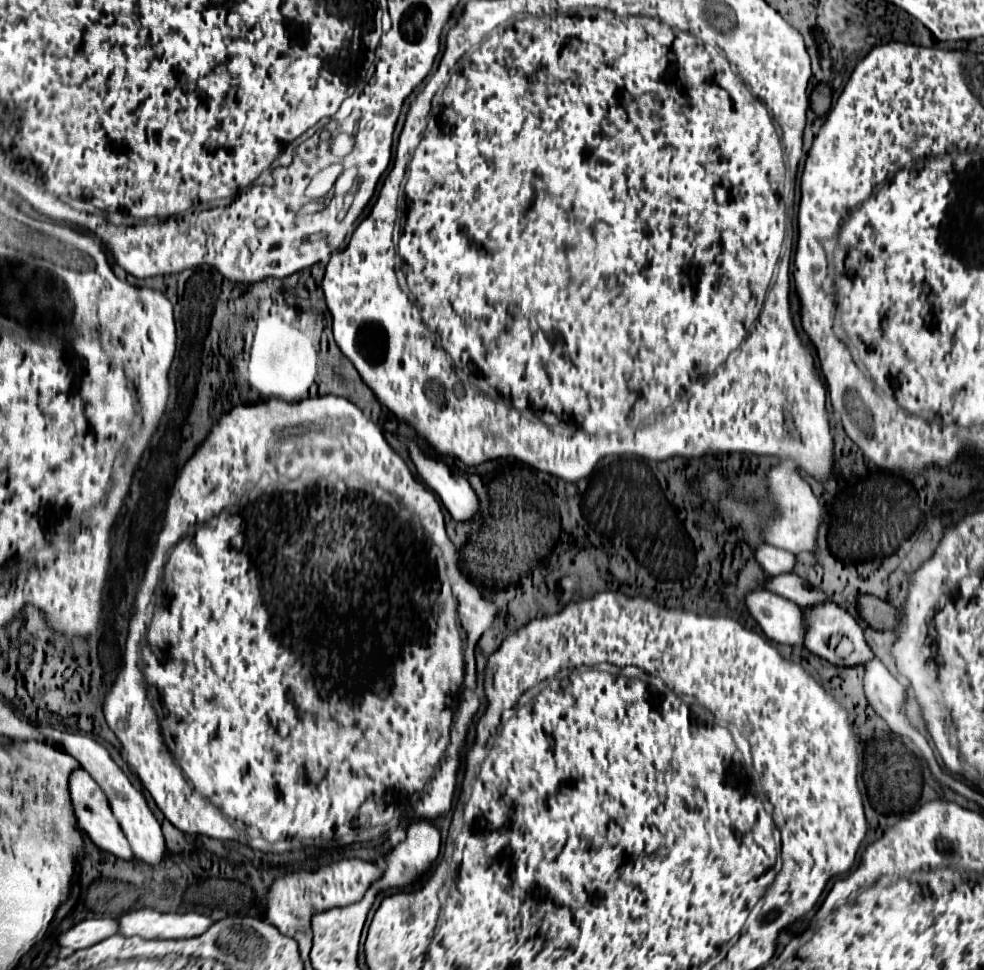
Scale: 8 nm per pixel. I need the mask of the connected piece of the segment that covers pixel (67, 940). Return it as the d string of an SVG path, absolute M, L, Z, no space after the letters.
M113 918L83 920L59 936L59 946L81 950L89 944L97 944L97 940L105 940L105 936L113 936L113 932L117 932L117 922Z

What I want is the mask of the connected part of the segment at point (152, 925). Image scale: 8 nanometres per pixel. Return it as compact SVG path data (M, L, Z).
M153 908L129 910L117 918L119 934L145 938L189 938L199 936L213 924L211 918L197 912L159 912Z

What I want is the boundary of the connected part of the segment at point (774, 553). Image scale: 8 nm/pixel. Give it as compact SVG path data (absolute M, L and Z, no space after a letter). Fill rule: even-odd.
M763 542L755 548L755 560L771 576L777 576L777 572L793 572L793 568L795 568L795 556L791 552L771 546L767 542Z

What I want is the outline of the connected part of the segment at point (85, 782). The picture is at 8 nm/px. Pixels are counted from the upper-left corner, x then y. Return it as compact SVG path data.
M75 768L69 774L69 794L71 794L71 804L73 804L73 812L75 812L75 820L79 824L79 828L83 832L87 832L87 836L93 840L95 846L99 846L101 850L115 854L117 858L123 860L133 860L133 852L129 852L129 844L115 820L115 816L111 814L111 808L105 800L105 794L101 792L99 784L83 770L83 768Z

